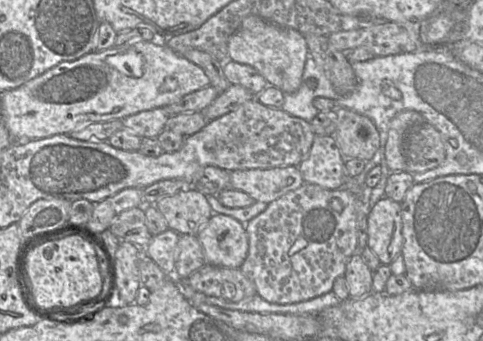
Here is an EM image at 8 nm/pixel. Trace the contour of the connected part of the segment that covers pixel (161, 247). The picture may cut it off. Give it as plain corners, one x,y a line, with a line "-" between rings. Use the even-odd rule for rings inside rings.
172,229
152,236
144,248
144,253
150,257
168,276
174,276
175,249
179,235

